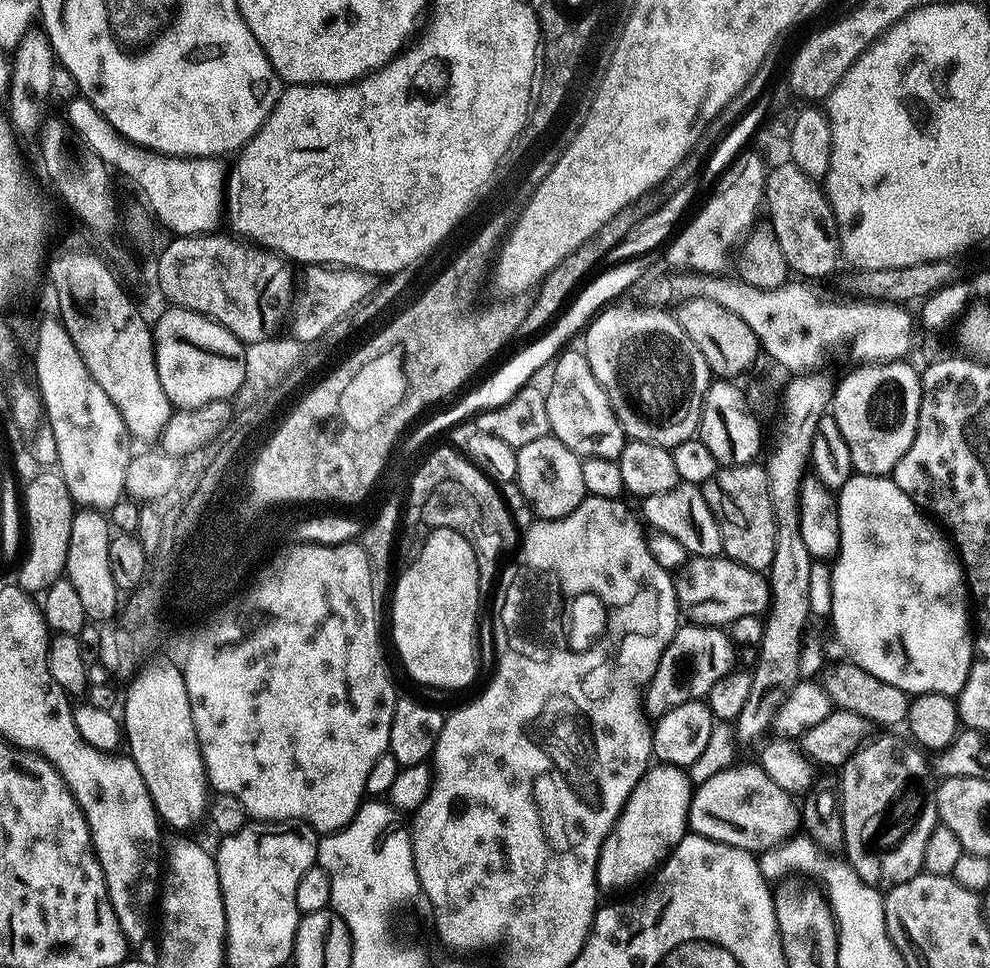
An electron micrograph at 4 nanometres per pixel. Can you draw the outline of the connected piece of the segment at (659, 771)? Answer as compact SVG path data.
M656 762L645 770L624 804L616 825L600 847L600 857L596 863L596 882L601 889L628 888L635 880L643 881L667 857L669 851L675 848L677 842L689 831L688 807L692 805L693 791L693 781L683 767Z

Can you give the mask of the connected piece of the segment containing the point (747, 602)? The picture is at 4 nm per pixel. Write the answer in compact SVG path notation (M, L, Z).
M723 554L715 556L692 556L674 572L676 602L681 609L688 611L687 619L703 622L705 625L726 626L742 614L760 616L769 611L769 581L764 572L755 572L728 559Z

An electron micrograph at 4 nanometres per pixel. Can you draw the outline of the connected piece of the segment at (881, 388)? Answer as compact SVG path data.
M889 358L883 362L868 362L856 366L853 371L835 385L835 393L830 401L830 414L838 422L838 430L842 430L842 438L846 438L846 446L850 450L852 467L862 476L888 476L896 464L910 450L910 442L914 442L914 434L918 426L918 410L920 409L920 393L922 376L915 372L900 358Z

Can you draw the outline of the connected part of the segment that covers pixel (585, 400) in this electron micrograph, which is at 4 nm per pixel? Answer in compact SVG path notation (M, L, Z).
M568 351L556 356L550 368L552 381L546 387L544 401L551 435L558 437L575 456L615 460L626 443L626 428L620 424L617 409L612 408L609 389L599 384L583 351Z

